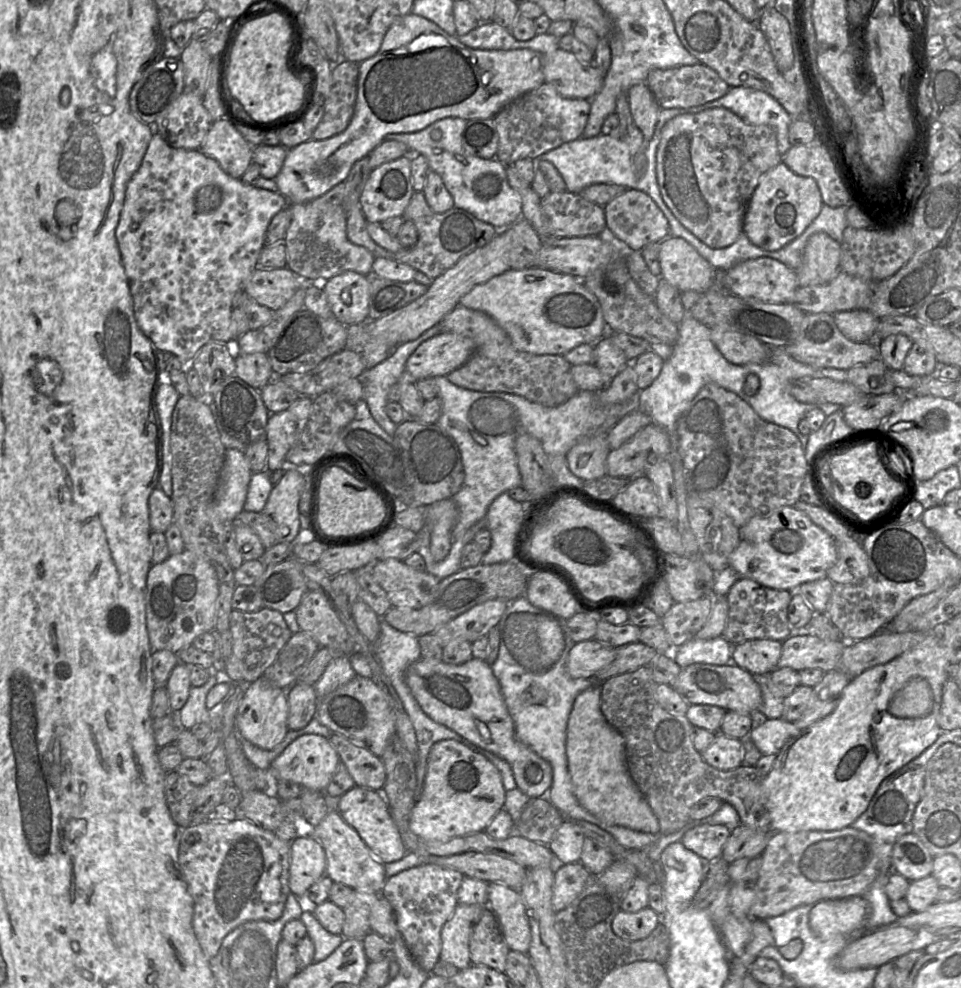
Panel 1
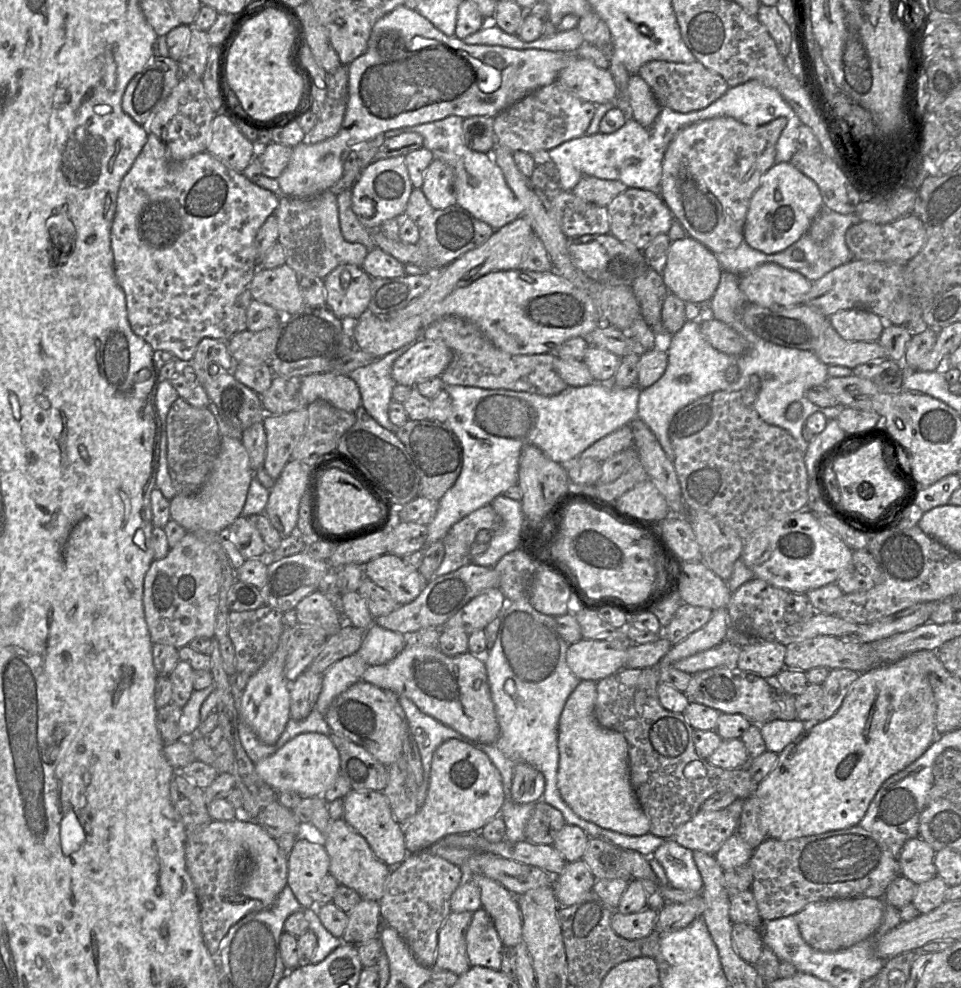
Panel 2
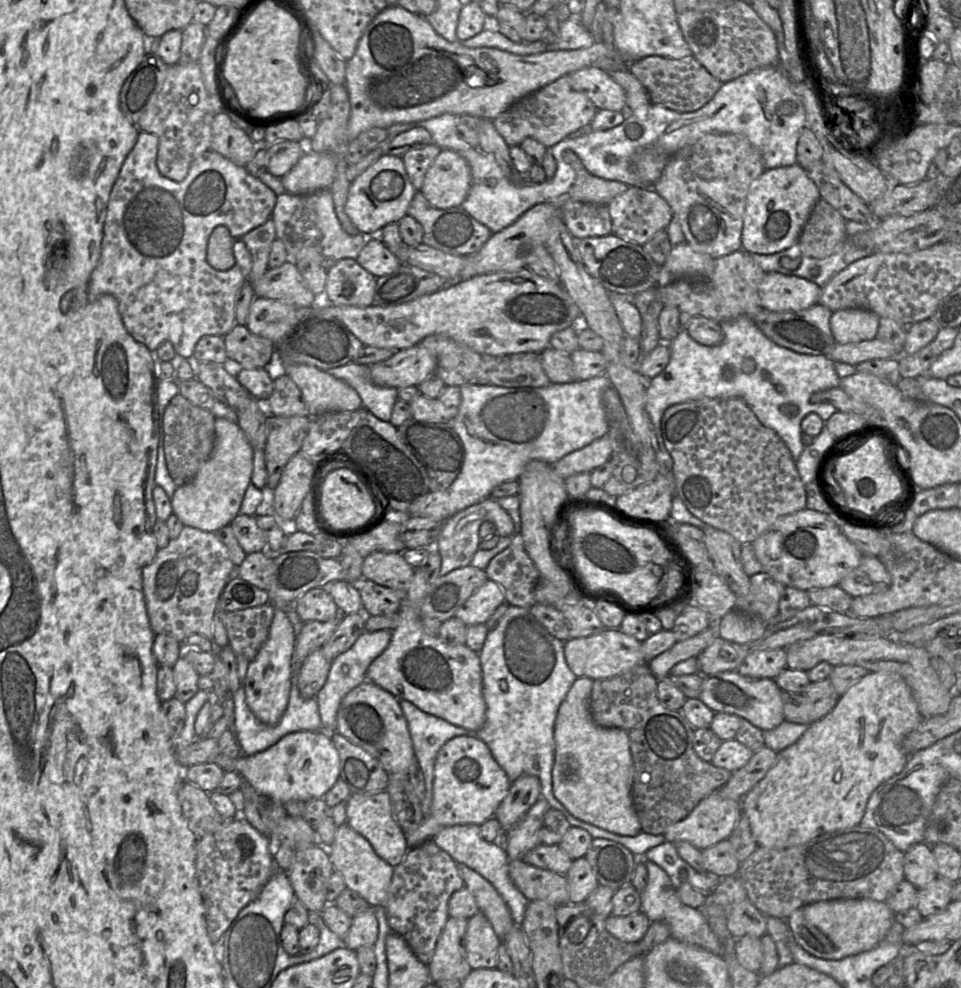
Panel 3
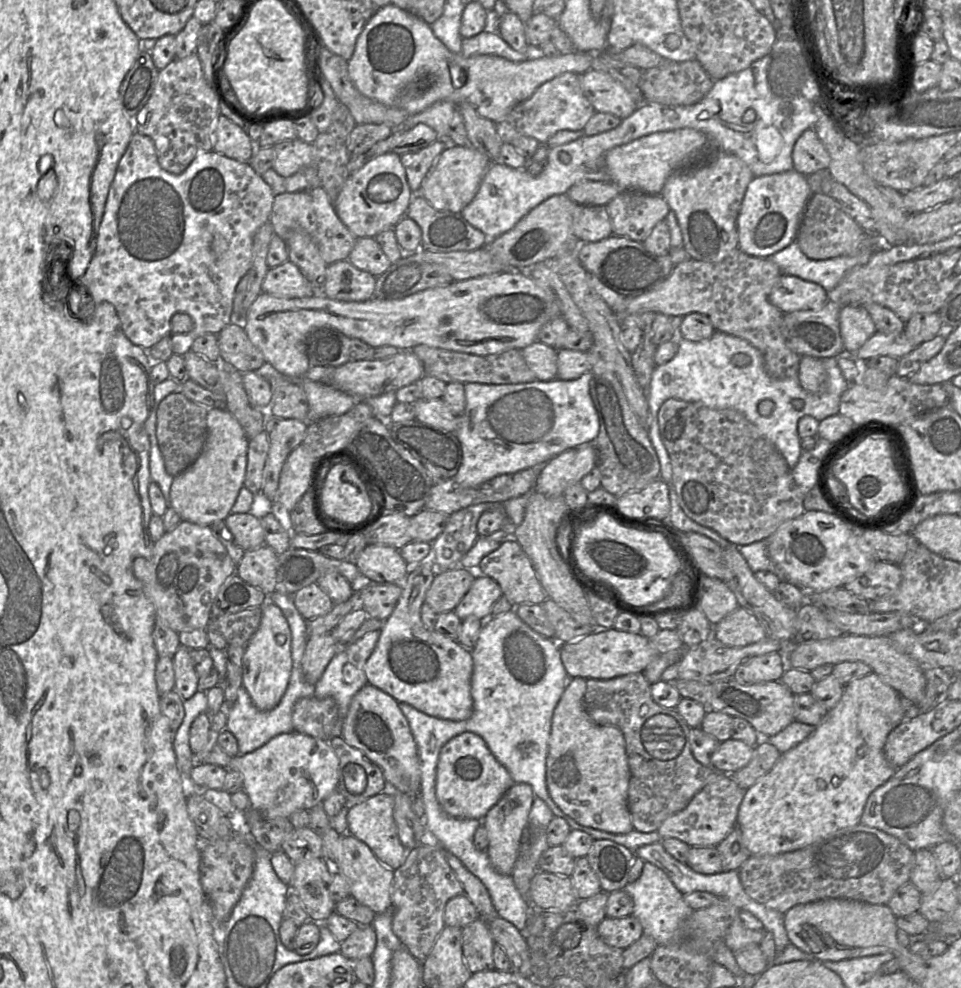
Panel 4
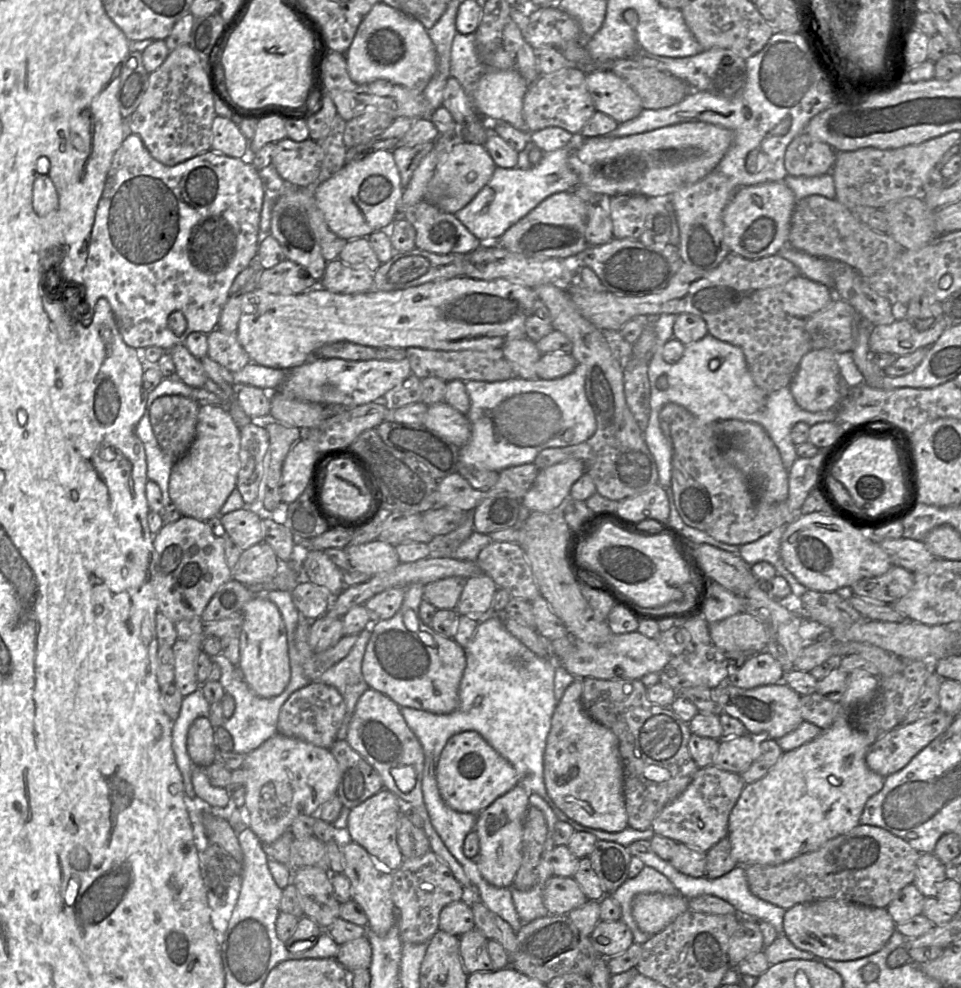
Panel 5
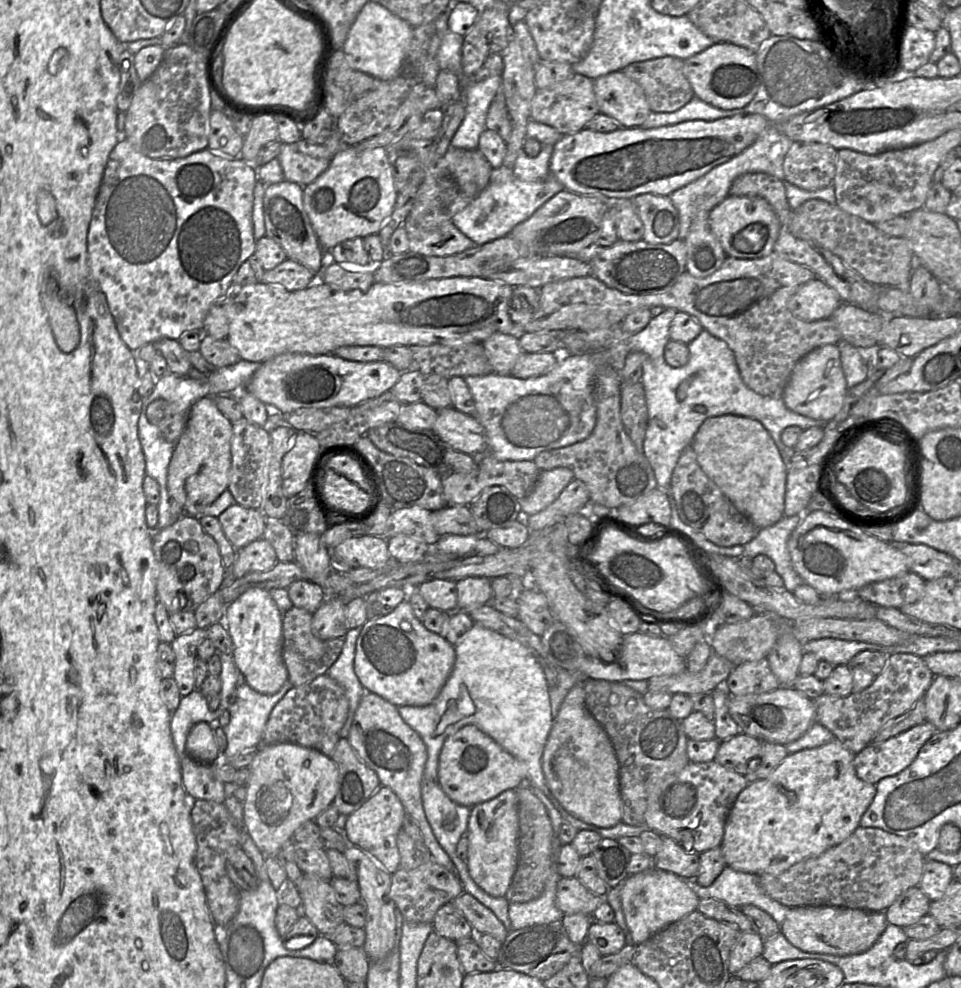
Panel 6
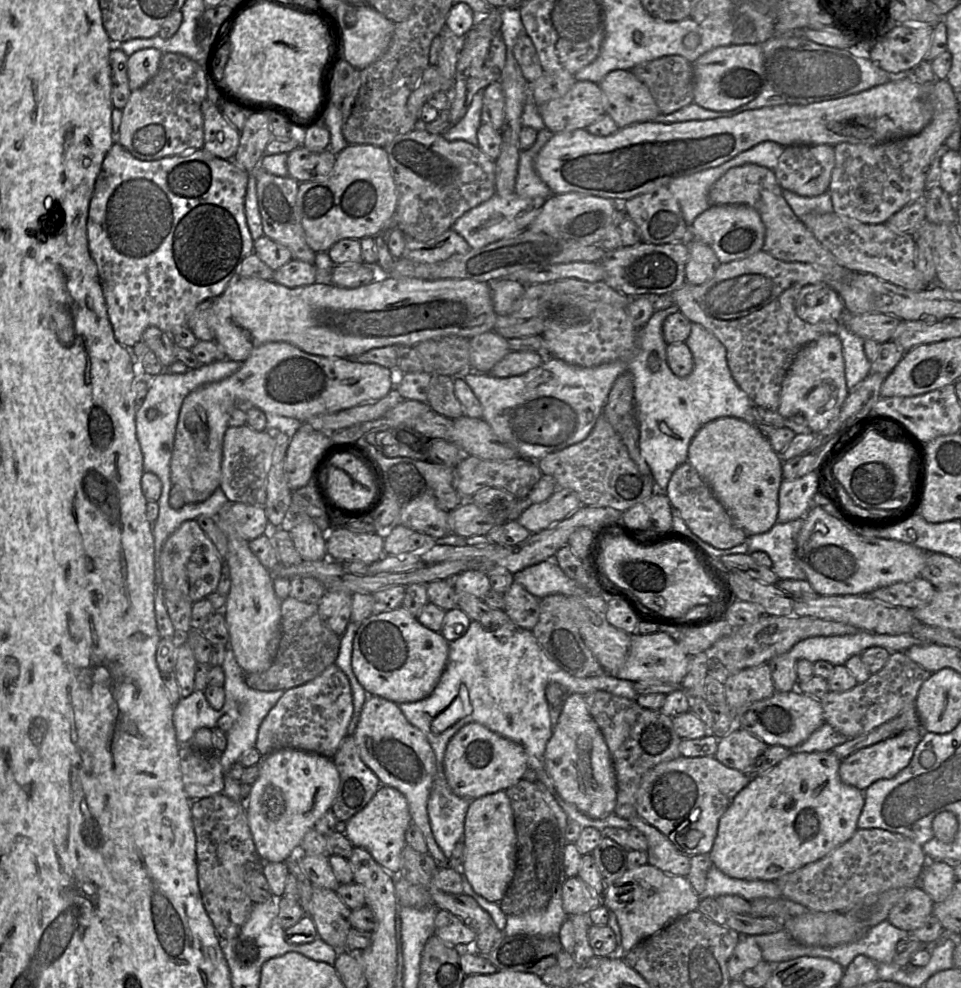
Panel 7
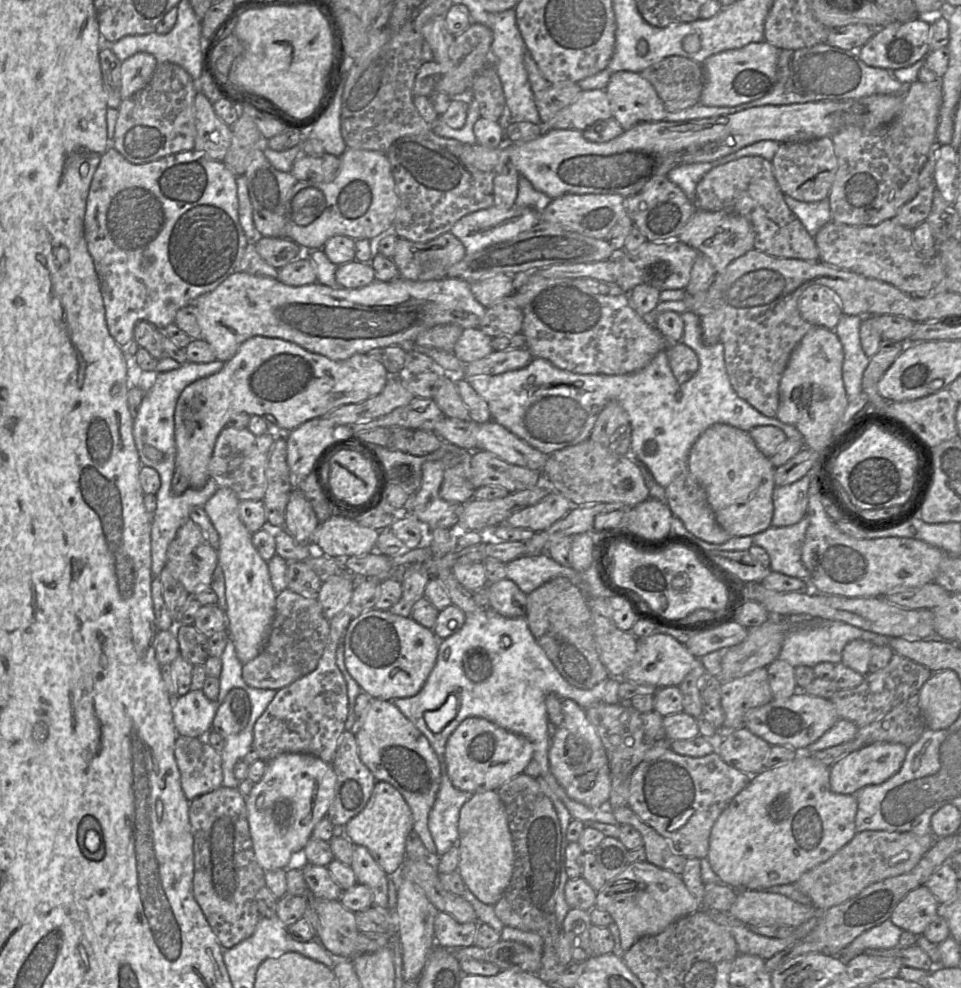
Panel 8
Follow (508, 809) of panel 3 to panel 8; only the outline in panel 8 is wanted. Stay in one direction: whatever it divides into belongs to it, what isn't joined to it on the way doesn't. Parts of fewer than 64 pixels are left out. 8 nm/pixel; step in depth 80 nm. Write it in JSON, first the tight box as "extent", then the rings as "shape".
{"extent":[458,791,514,906],"shape":[[[496,791],[472,795],[460,810],[458,832],[458,872],[479,901],[495,906],[510,883],[514,867],[514,850],[506,811]]]}

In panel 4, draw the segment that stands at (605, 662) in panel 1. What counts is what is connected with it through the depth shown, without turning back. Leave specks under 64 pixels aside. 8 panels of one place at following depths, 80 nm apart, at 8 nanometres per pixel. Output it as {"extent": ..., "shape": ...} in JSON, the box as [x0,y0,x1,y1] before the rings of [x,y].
{"extent":[560,629,657,680],"shape":[[[597,629],[575,641],[560,644],[563,666],[570,678],[608,680],[619,676],[642,673],[657,656],[650,639],[642,634],[611,629]]]}

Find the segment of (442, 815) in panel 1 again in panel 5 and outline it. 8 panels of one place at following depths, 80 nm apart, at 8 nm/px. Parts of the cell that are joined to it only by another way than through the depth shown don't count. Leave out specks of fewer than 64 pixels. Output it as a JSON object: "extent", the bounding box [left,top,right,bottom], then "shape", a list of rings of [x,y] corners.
{"extent":[437,731,518,815],"shape":[[[465,731],[452,736],[443,748],[437,765],[437,785],[442,800],[450,809],[478,815],[518,783],[516,771],[506,759],[479,733]]]}

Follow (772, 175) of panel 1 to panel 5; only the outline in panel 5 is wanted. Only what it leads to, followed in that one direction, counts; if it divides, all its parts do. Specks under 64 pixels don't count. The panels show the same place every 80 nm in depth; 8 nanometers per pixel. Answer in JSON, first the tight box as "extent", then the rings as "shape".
{"extent":[722,181,796,259],"shape":[[[783,181],[737,188],[722,218],[724,240],[730,252],[747,259],[759,259],[778,253],[788,244],[789,226],[796,202],[792,190]]]}

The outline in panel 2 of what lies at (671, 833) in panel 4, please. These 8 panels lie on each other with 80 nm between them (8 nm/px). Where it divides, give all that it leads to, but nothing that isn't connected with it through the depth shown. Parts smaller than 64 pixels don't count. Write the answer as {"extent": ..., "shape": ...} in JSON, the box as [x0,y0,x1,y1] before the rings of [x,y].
{"extent":[673,809,738,856],"shape":[[[700,809],[675,831],[673,840],[691,851],[702,851],[714,856],[723,843],[736,832],[737,826],[738,819],[730,816],[725,809]]]}

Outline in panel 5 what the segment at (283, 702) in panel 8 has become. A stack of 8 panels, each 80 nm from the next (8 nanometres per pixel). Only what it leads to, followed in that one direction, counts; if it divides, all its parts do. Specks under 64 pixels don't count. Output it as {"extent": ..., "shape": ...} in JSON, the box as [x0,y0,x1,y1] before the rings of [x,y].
{"extent":[277,681,345,749],"shape":[[[313,681],[293,692],[282,705],[278,717],[277,734],[331,749],[333,743],[338,740],[337,732],[345,713],[345,701],[338,690],[320,681]]]}

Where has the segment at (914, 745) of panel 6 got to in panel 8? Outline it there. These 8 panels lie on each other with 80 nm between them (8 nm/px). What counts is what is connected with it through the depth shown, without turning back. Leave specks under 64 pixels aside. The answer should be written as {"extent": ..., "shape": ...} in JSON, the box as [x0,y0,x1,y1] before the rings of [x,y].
{"extent":[830,742,908,795],"shape":[[[879,742],[865,745],[830,766],[830,788],[834,793],[855,795],[863,787],[879,785],[900,770],[907,751],[908,747],[899,743]]]}

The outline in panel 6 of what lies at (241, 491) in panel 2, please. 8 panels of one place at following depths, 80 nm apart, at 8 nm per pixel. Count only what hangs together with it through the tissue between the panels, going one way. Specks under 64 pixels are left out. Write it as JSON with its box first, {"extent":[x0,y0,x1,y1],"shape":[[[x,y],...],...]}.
{"extent":[167,397,233,517],"shape":[[[203,397],[191,406],[186,428],[175,444],[167,477],[169,496],[183,507],[187,515],[203,517],[203,510],[227,490],[231,468],[232,435],[233,423],[218,409],[213,397]]]}

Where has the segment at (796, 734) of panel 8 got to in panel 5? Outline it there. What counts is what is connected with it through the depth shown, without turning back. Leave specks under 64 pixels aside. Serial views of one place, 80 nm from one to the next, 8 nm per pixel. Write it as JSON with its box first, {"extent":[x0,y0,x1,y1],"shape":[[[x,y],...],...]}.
{"extent":[713,681,804,740],"shape":[[[784,681],[752,689],[739,688],[725,682],[713,689],[713,691],[719,711],[740,720],[747,733],[757,738],[777,740],[794,731],[804,721],[800,711],[801,695],[790,688]]]}

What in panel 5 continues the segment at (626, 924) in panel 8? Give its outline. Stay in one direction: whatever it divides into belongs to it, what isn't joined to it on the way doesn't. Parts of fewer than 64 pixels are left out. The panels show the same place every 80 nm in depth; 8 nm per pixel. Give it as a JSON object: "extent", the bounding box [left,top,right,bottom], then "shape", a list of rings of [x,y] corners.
{"extent":[632,893,690,935],"shape":[[[641,893],[633,899],[632,916],[643,933],[654,935],[690,909],[689,900],[680,894]]]}

